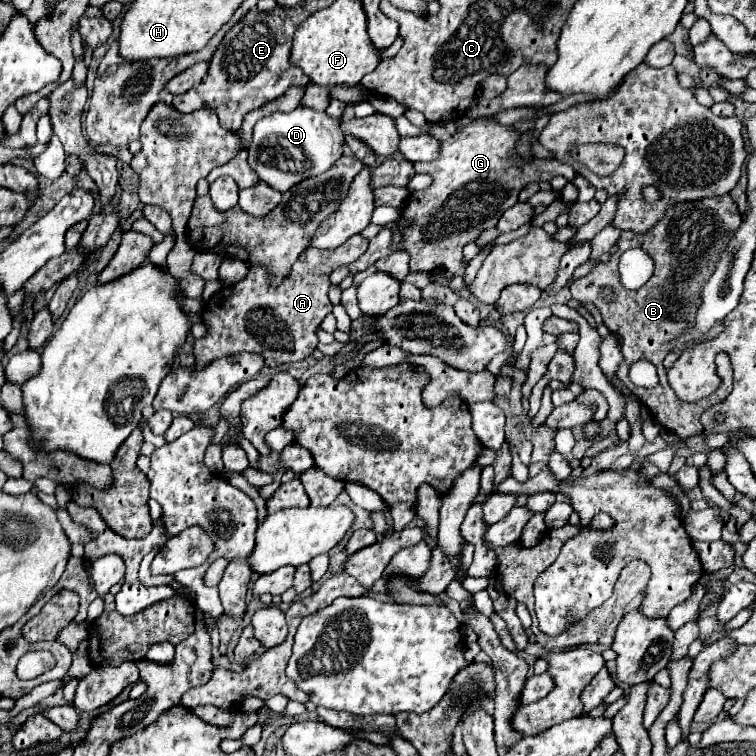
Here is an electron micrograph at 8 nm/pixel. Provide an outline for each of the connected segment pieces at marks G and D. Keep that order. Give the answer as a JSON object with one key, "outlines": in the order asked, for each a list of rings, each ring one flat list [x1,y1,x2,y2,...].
{"outlines":[[[474,120,468,128,458,130,452,138,440,144,440,156,432,162,416,162,416,172,430,174,434,184,422,192,412,192,402,208,402,218,412,220,410,226,398,224,402,234,400,244,392,244,392,230,380,230,370,242,368,250,352,264,336,268,330,274,330,284,340,284,348,274,354,276,376,260,392,254,394,250,404,250,410,254,410,272,436,272,438,268,464,274,462,248,474,242,484,230,494,228,500,216,518,202,518,194,524,186,532,182,550,182,554,176,564,176,574,182,576,170,558,160,534,160,526,164,516,154,516,142,520,134,508,126,500,126,494,120]],[[298,106,290,114,274,112,256,122,252,142,248,144,248,164,270,188,286,192,300,180,326,172,342,156,342,148,344,136,336,118]]]}

